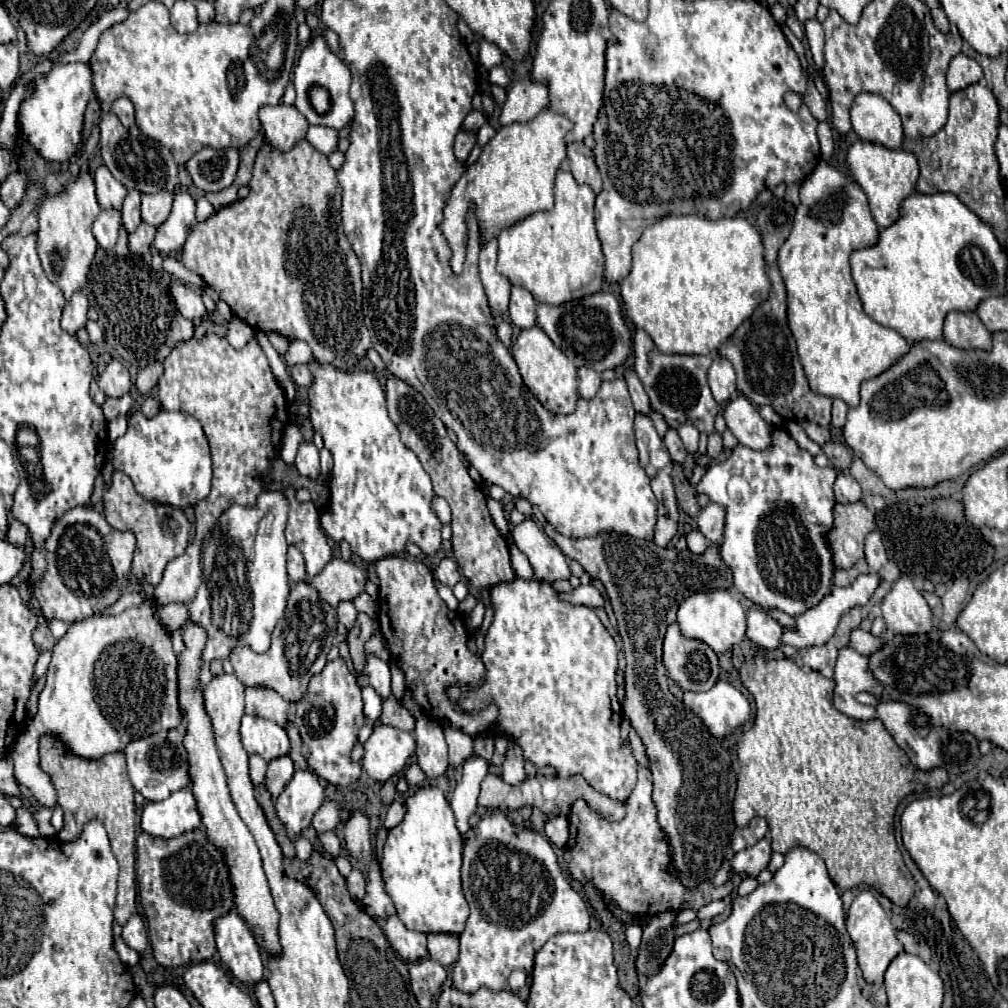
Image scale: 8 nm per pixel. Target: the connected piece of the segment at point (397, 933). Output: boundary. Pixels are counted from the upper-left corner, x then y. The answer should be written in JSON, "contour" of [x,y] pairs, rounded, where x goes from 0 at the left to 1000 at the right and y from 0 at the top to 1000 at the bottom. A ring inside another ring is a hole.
{"contour":[[[394,908],[384,910],[382,918],[382,928],[390,941],[404,953],[416,953],[424,947],[424,928],[418,924],[408,924],[404,922]]]}

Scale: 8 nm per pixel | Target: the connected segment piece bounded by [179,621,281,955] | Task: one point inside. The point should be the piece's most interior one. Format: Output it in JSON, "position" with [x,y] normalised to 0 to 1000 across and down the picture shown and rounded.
{"position":[252,896]}

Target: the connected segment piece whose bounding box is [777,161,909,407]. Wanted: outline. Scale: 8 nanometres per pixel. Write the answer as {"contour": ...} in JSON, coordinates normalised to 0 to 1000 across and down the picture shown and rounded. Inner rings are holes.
{"contour":[[[818,160],[811,162],[803,178],[799,178],[793,189],[793,197],[795,203],[791,205],[785,233],[773,247],[773,257],[771,257],[781,285],[783,326],[791,338],[793,356],[807,388],[826,396],[832,394],[842,404],[850,404],[854,396],[852,394],[854,380],[878,370],[886,360],[890,360],[890,356],[894,356],[894,352],[902,350],[902,340],[892,330],[872,322],[856,309],[854,297],[850,293],[844,275],[842,253],[850,247],[866,245],[866,241],[870,241],[872,225],[862,209],[862,199],[858,195],[858,189],[852,186],[852,182],[840,176],[838,172],[822,166]]]}

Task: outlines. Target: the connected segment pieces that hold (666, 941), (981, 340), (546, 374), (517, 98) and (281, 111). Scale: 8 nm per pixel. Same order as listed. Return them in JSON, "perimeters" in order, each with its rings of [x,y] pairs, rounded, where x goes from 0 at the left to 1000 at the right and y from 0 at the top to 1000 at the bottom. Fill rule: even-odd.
{"perimeters":[[[[672,904],[656,906],[648,910],[648,914],[638,922],[638,934],[630,953],[632,963],[636,967],[644,969],[652,965],[658,953],[664,949],[668,941],[668,932],[670,932],[670,920],[668,920],[670,908]]],[[[943,309],[938,314],[936,332],[938,338],[945,344],[975,346],[975,348],[983,346],[983,330],[977,326],[977,322],[967,311]]],[[[535,324],[519,326],[513,334],[513,338],[507,344],[509,356],[515,364],[515,370],[519,374],[519,380],[525,384],[525,388],[537,398],[537,402],[551,410],[551,412],[564,412],[570,408],[570,400],[574,396],[572,390],[572,364],[561,354],[559,348],[555,348],[549,338],[537,328]]],[[[521,76],[507,84],[495,120],[497,124],[505,124],[511,120],[521,122],[543,106],[545,106],[545,84],[533,82],[529,76]]],[[[283,102],[273,106],[261,106],[257,110],[263,138],[279,150],[293,146],[305,132],[307,120],[293,108]]]]}

